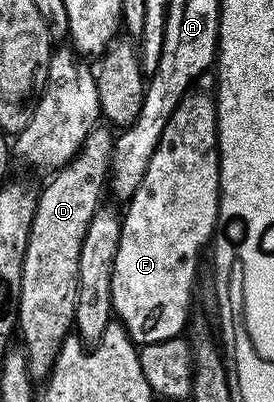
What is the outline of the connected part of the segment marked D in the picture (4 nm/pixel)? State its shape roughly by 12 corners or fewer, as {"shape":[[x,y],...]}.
{"shape":[[92,129],[39,193],[17,329],[46,380],[74,326],[78,260],[115,138]]}

